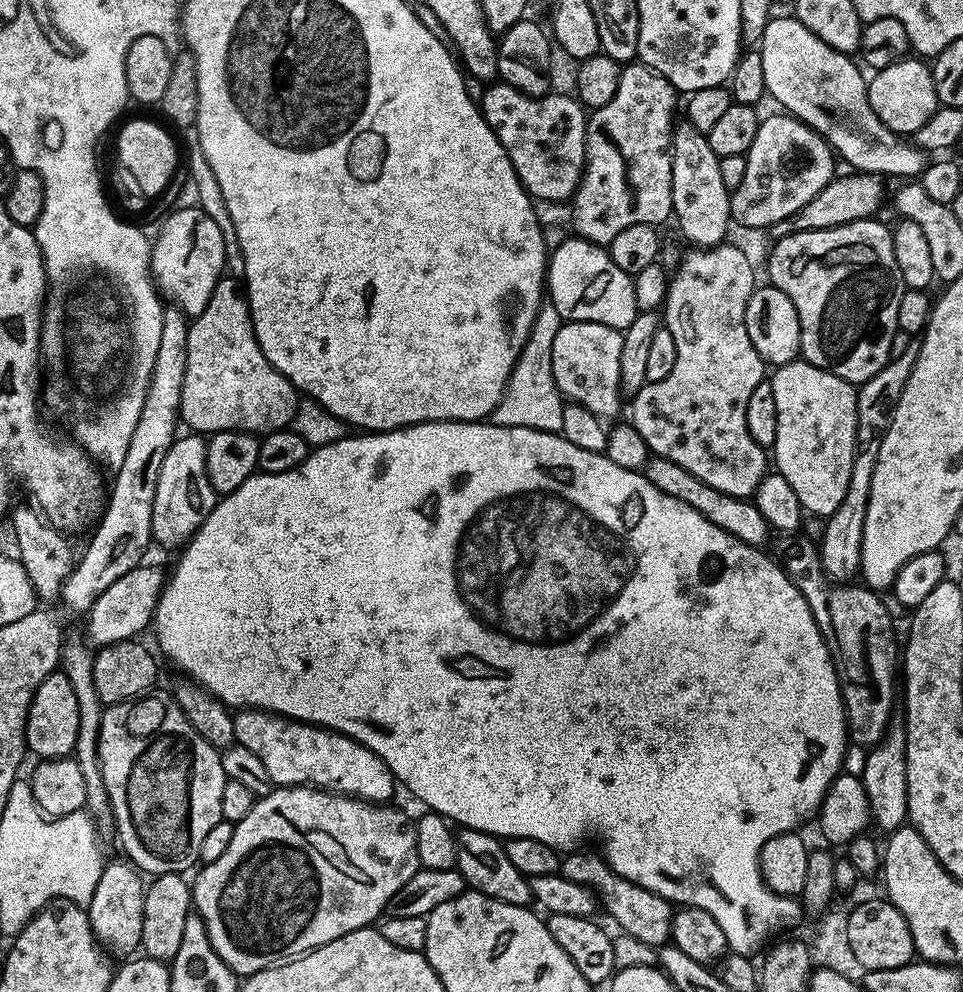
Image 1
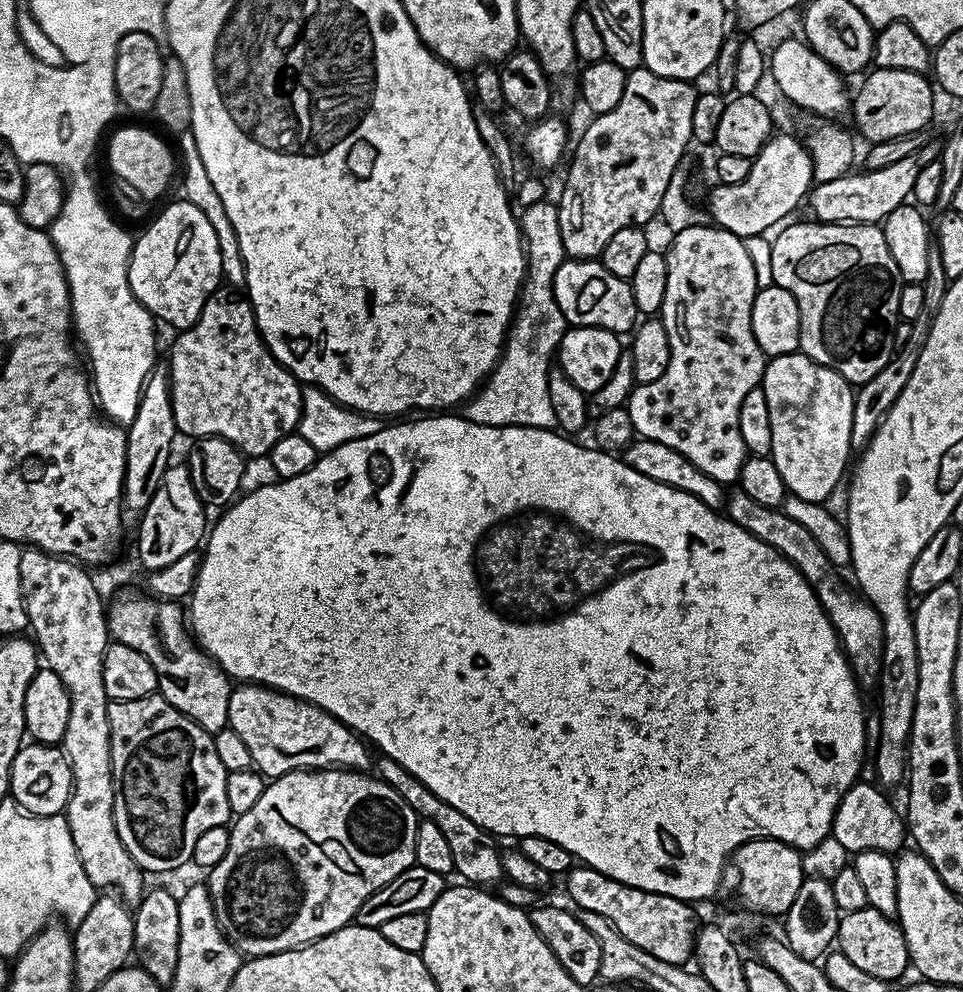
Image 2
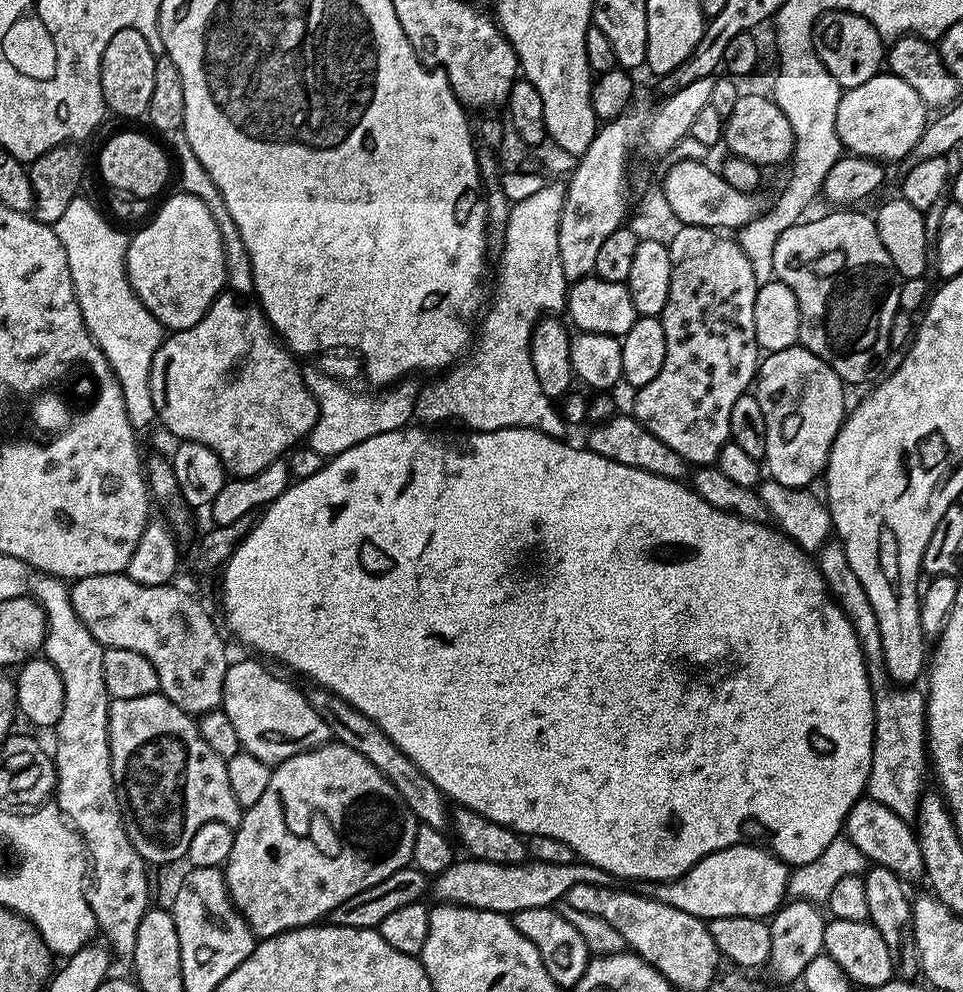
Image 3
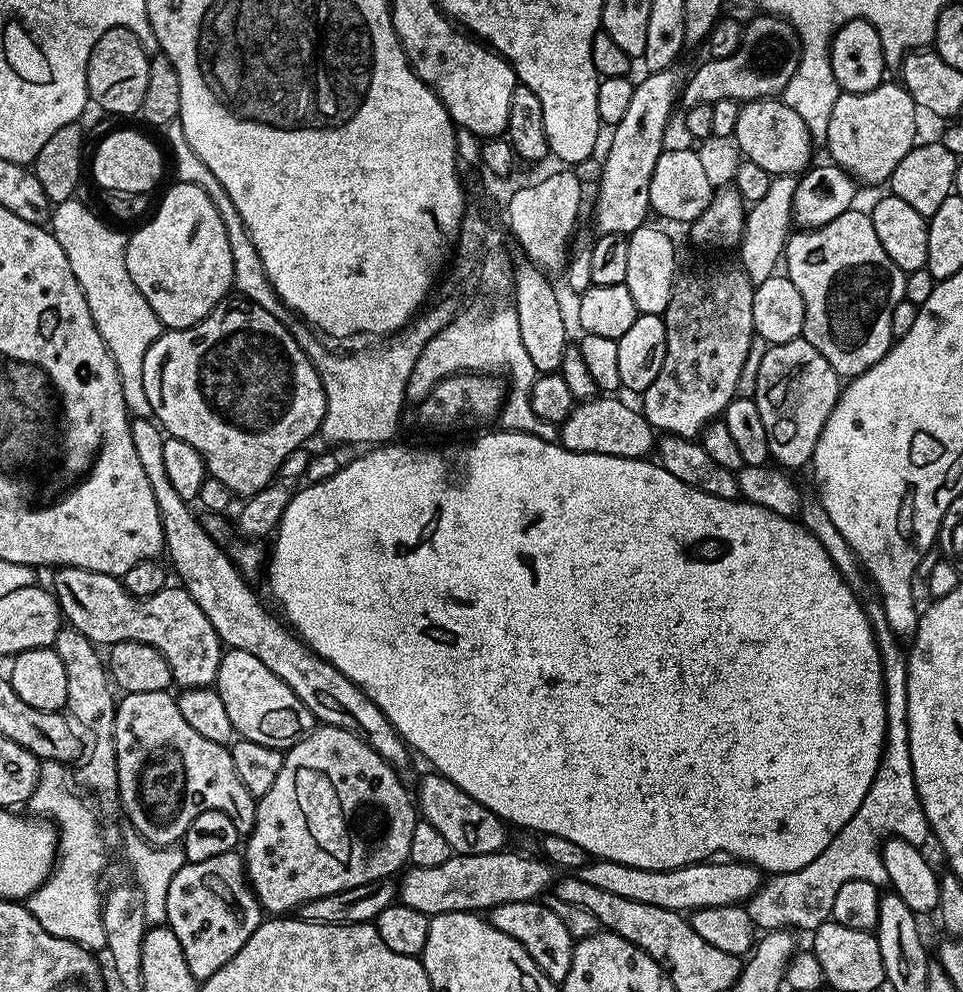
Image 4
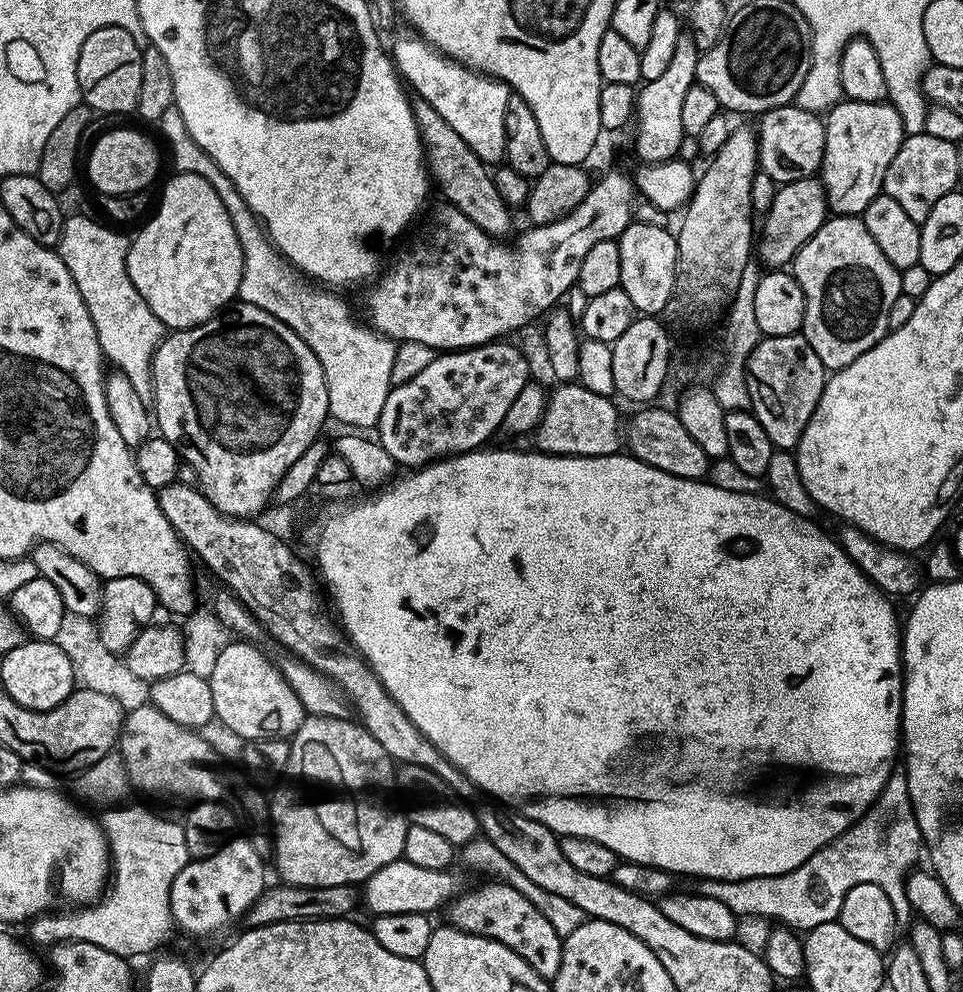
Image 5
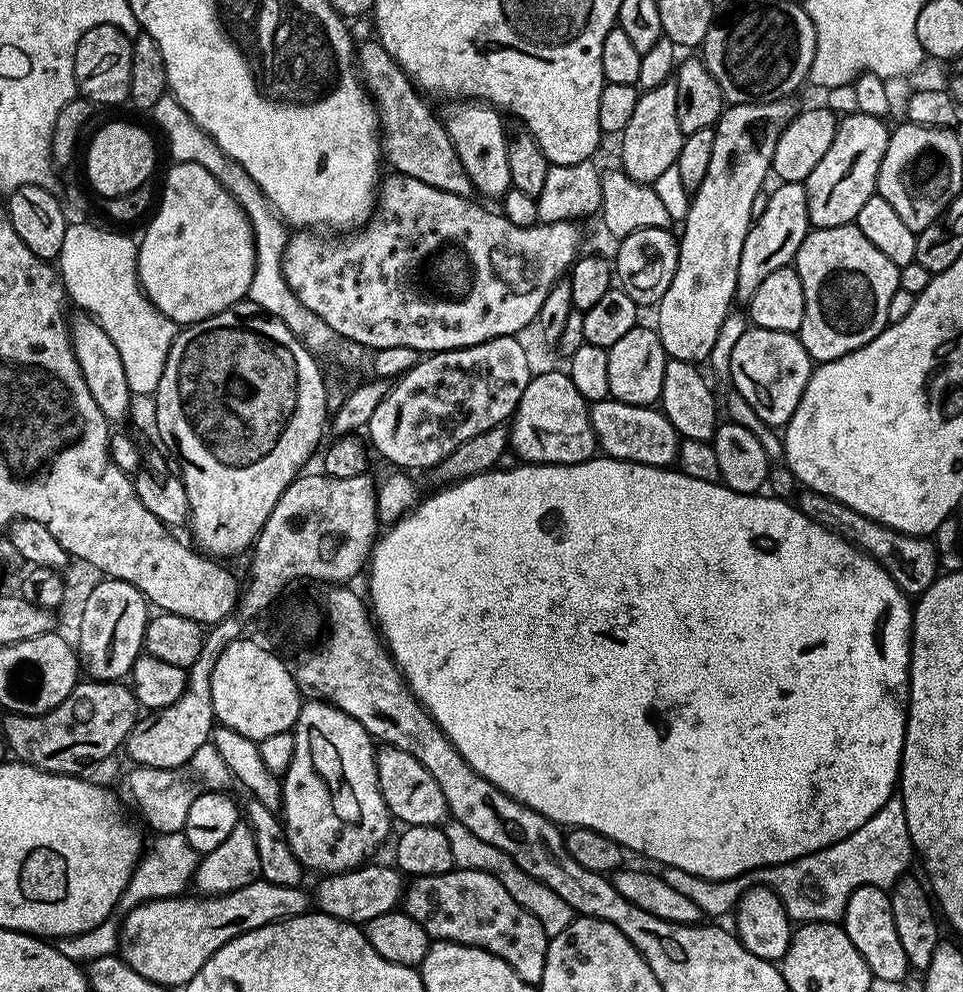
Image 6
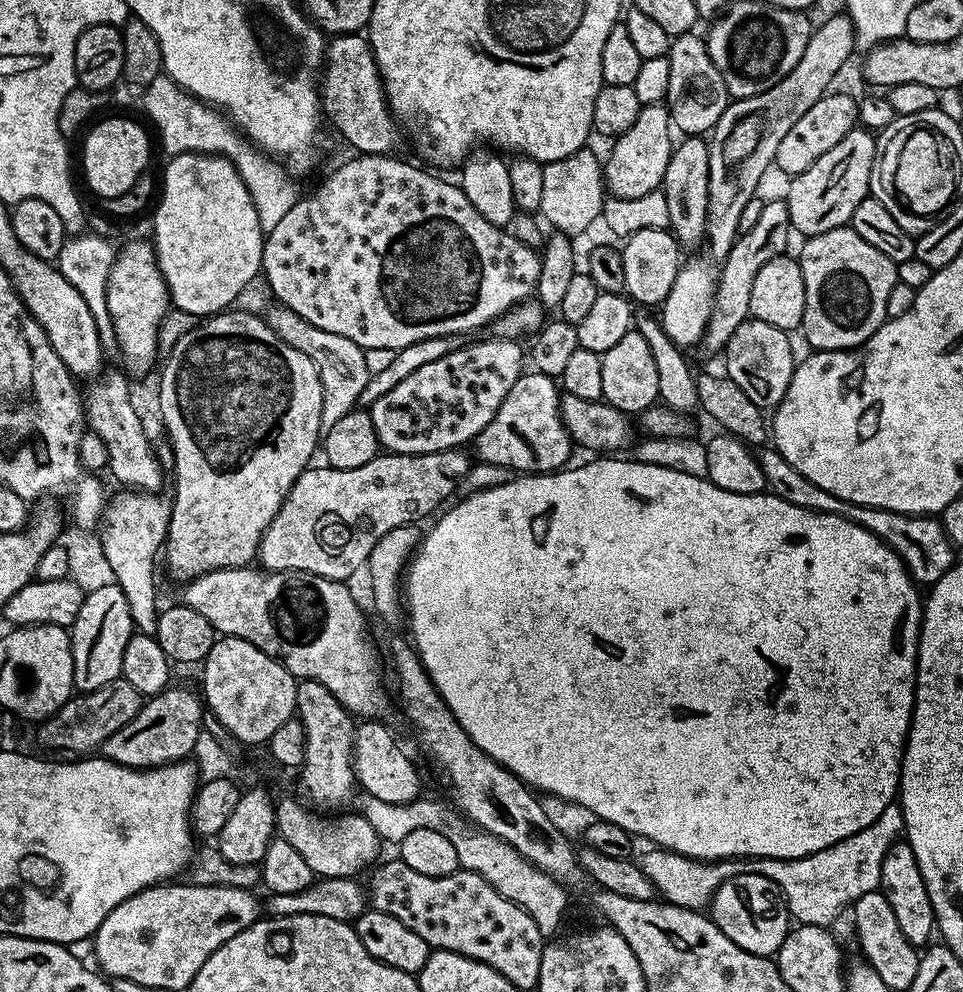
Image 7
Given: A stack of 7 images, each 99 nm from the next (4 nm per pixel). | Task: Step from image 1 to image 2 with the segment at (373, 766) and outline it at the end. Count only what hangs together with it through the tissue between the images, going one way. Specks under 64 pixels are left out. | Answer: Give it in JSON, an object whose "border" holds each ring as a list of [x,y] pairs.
{"border":[[[244,682],[233,687],[228,727],[234,730],[234,734],[238,734],[238,738],[242,738],[242,742],[246,742],[246,750],[250,750],[255,771],[265,778],[275,778],[300,768],[368,770],[374,764],[374,756],[368,753],[369,745],[342,721],[334,719],[329,712],[322,711],[318,706],[288,696],[285,692],[275,692],[273,688],[265,688],[262,684]]]}

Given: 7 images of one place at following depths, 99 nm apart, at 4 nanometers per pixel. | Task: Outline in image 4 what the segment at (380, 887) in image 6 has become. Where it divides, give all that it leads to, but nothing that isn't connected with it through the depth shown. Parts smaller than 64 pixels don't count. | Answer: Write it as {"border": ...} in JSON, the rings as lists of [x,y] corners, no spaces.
{"border":[[[511,850],[494,854],[454,854],[449,860],[442,862],[442,866],[409,867],[399,877],[398,900],[406,906],[414,906],[414,910],[422,910],[422,914],[429,918],[447,912],[480,914],[494,906],[502,906],[502,902],[540,900],[553,887],[552,872],[554,873],[553,865],[547,860],[519,856]]]}

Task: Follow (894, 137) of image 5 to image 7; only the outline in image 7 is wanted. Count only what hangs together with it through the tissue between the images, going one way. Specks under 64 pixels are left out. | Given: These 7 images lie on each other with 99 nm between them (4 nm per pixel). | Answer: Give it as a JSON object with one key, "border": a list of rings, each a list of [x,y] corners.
{"border":[[[863,126],[852,128],[850,134],[834,146],[834,150],[826,150],[814,166],[791,177],[789,184],[792,185],[786,193],[789,225],[795,231],[797,228],[804,238],[845,227],[851,221],[854,210],[858,210],[858,202],[870,194],[872,167],[876,164],[877,155],[877,137]]]}

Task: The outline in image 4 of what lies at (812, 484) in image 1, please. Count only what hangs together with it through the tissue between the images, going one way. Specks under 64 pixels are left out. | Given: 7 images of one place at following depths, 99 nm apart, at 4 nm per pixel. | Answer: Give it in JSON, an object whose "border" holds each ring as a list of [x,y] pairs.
{"border":[[[801,338],[771,345],[766,350],[762,366],[758,366],[754,399],[766,426],[769,457],[779,467],[793,470],[811,461],[818,434],[822,434],[822,426],[826,426],[826,418],[830,418],[841,391],[841,377],[810,342]]]}

